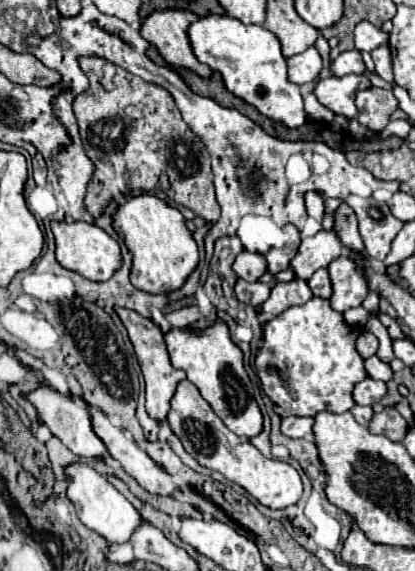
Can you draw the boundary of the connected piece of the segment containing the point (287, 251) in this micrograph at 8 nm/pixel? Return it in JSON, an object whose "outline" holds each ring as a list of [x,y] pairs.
{"outline":[[[287,224],[283,226],[283,230],[289,234],[289,244],[283,246],[283,248],[271,248],[267,250],[263,256],[267,260],[267,272],[269,274],[277,274],[281,270],[287,270],[289,268],[289,262],[291,258],[297,254],[297,248],[301,244],[301,238],[299,238],[299,232],[293,224]]]}

